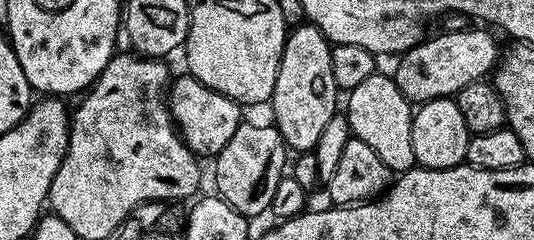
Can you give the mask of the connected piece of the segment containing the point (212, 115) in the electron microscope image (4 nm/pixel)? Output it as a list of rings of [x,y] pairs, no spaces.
[[[182,74],[178,80],[176,77],[170,83],[167,99],[169,112],[173,116],[177,131],[181,133],[185,145],[198,158],[204,158],[204,156],[215,158],[223,150],[223,146],[231,142],[231,134],[235,134],[237,127],[243,123],[242,105],[223,94],[213,92],[207,86],[203,86],[203,82],[188,74]]]

